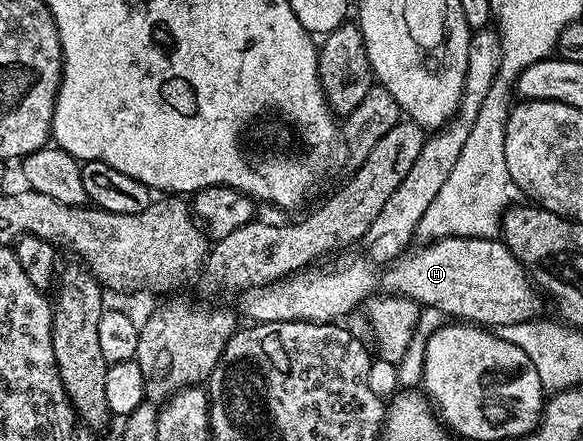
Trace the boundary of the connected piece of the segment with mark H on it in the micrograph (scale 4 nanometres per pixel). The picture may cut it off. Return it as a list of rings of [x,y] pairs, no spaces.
[[[443,238],[417,246],[416,249],[417,251],[412,249],[400,255],[383,268],[384,276],[381,277],[380,283],[385,287],[385,292],[410,299],[424,309],[433,307],[444,315],[452,315],[448,317],[453,320],[483,325],[488,329],[495,329],[498,325],[514,325],[537,318],[541,314],[541,296],[537,288],[523,265],[514,257],[514,253],[510,253],[508,246],[499,238]]]

